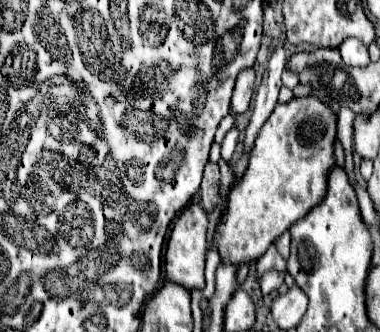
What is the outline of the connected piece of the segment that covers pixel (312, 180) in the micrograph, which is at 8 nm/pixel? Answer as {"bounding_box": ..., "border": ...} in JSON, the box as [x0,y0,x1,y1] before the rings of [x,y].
{"bounding_box":[212,97,338,265],"border":[[[294,97],[288,103],[276,105],[274,113],[266,119],[262,125],[254,149],[250,153],[250,165],[240,181],[234,183],[228,195],[226,213],[220,219],[212,245],[218,249],[220,257],[228,263],[242,265],[256,261],[270,243],[276,241],[294,221],[304,217],[312,207],[316,207],[322,201],[322,195],[326,193],[326,181],[330,169],[336,165],[334,161],[334,141],[336,141],[336,129],[338,119],[330,105],[322,103],[318,97]]]}

